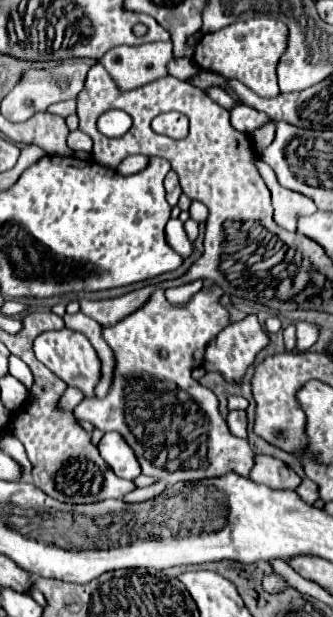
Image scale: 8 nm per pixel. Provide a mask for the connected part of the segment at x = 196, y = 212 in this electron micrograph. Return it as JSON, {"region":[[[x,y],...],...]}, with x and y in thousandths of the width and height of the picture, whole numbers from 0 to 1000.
{"region":[[[580,326],[580,329],[574,329],[574,339],[568,339],[568,348],[574,348],[574,355],[580,355],[580,358],[592,358],[592,361],[616,361],[628,345],[622,345],[622,339],[616,339],[616,332],[610,332],[610,329]]]}

